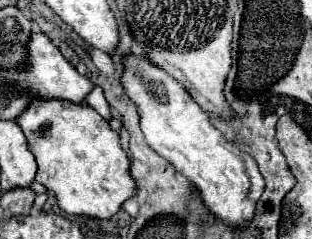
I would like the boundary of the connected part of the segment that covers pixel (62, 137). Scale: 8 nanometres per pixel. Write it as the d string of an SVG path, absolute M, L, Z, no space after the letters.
M38 100L28 106L24 114L16 118L24 136L28 138L28 148L36 156L38 174L36 180L52 190L60 210L76 216L92 216L100 220L112 218L122 204L136 194L136 182L130 178L130 162L120 146L120 136L110 128L110 124L88 104L72 104L68 100Z

